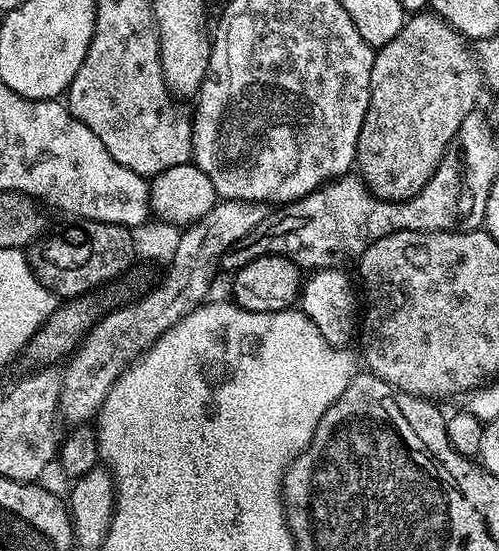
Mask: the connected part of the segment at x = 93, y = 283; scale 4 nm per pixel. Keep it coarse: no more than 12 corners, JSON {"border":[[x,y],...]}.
{"border":[[82,219],[40,237],[31,270],[81,297],[136,263],[128,226]]}

